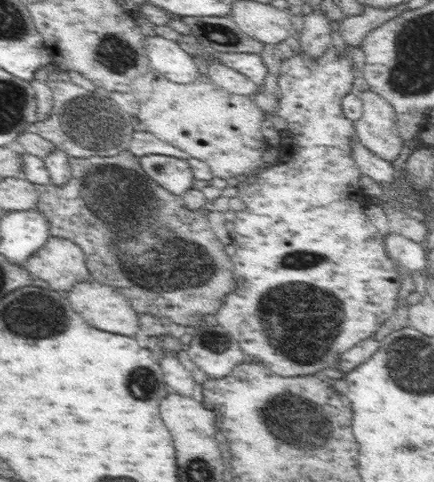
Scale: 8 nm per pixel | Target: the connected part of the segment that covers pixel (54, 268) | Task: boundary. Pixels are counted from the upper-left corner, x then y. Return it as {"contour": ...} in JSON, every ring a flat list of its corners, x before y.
{"contour":[[50,236,34,254,31,254,24,263,28,267,28,276,36,276,46,280,52,288,64,288,64,292,72,290,74,284,84,282,90,279,87,266,85,266,85,258,83,250,71,240]]}

